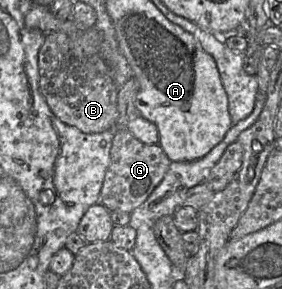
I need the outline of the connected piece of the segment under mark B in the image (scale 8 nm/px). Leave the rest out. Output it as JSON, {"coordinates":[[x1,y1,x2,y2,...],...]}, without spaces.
{"coordinates":[[53,32,45,34,38,67,40,92,59,120,88,134,113,129,118,118,118,87,101,55,79,57,71,49,66,34]]}

